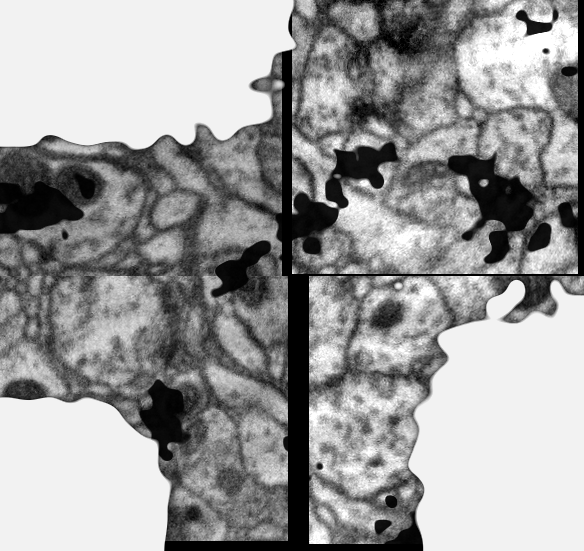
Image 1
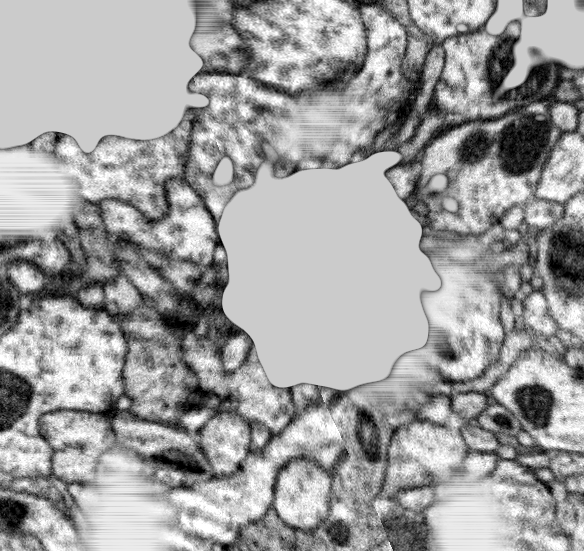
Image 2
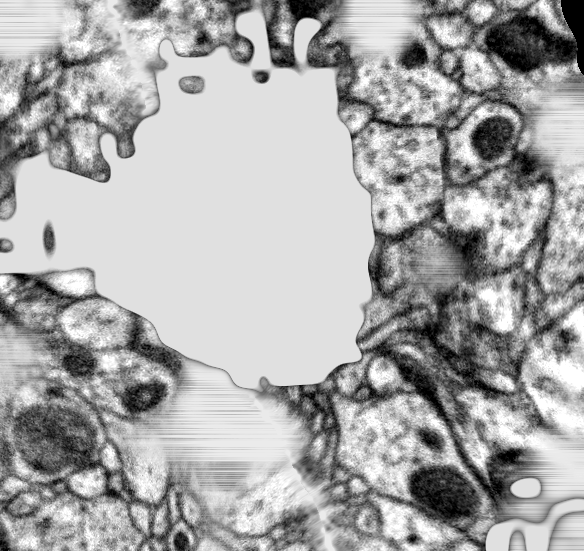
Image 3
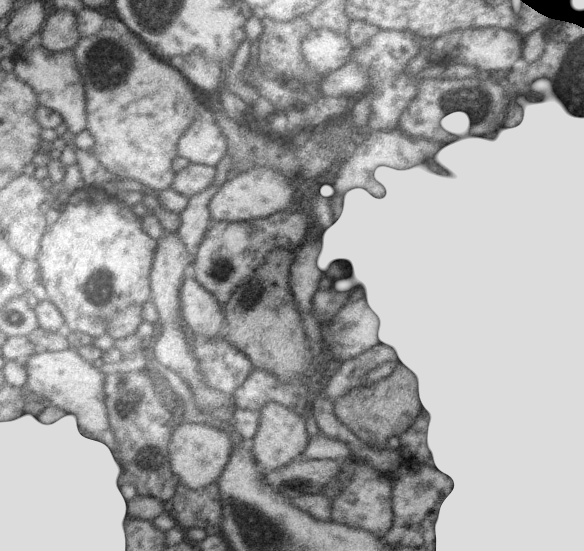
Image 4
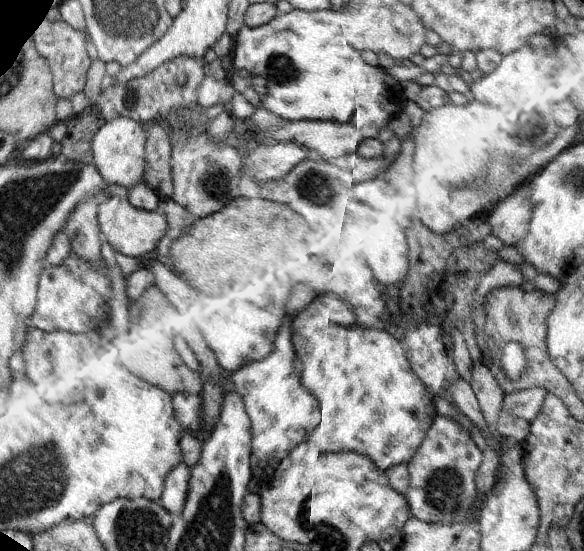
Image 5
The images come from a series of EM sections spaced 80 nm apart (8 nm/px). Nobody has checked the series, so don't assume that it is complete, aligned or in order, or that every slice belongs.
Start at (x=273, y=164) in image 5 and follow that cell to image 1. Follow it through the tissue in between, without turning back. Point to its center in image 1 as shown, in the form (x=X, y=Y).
(x=230, y=334)

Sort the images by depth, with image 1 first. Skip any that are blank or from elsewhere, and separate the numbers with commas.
1, 2, 3, 4, 5

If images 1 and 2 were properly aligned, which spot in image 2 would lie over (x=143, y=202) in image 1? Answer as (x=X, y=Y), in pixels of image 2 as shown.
(x=417, y=173)

